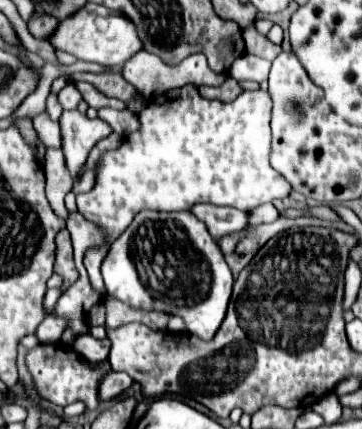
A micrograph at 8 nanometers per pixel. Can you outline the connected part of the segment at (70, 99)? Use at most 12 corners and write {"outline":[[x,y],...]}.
{"outline":[[69,82],[59,92],[59,102],[65,110],[77,108],[81,92]]}

